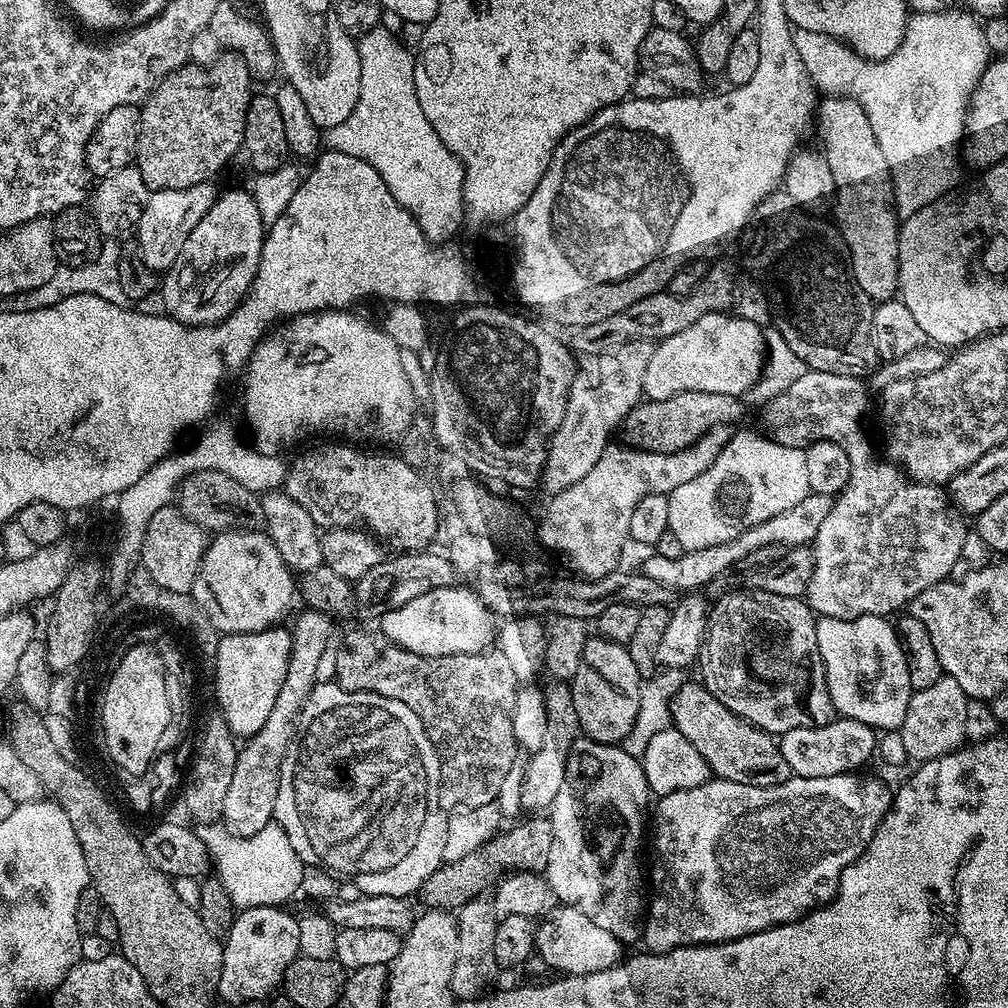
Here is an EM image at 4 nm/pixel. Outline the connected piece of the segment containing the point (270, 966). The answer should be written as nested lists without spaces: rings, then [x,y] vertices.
[[[283,907],[241,909],[222,942],[223,966],[219,974],[217,997],[230,1004],[246,1004],[271,997],[283,981],[285,970],[300,953],[298,918]]]

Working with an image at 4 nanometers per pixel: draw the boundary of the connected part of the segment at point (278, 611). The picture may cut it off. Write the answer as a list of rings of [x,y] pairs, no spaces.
[[[267,531],[224,532],[221,536],[211,537],[208,549],[204,551],[200,572],[194,578],[191,595],[221,634],[250,634],[277,627],[283,621],[280,619],[291,610],[292,599],[296,596],[296,584],[292,577],[293,570],[283,560]]]

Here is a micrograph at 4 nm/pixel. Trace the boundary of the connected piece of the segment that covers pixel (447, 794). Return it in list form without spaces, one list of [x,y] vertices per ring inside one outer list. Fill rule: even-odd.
[[[356,628],[353,632],[348,632],[340,640],[340,649],[336,652],[336,676],[335,683],[341,688],[350,690],[351,692],[373,692],[374,694],[382,694],[382,698],[394,698],[398,702],[402,702],[402,706],[410,706],[410,710],[418,710],[418,718],[426,720],[427,726],[430,726],[432,732],[430,734],[450,734],[450,724],[452,724],[452,750],[444,750],[443,758],[446,760],[446,766],[440,766],[440,789],[438,790],[438,802],[442,806],[445,814],[453,812],[469,812],[470,810],[478,810],[478,806],[486,806],[487,804],[496,804],[498,798],[496,795],[504,788],[504,783],[508,780],[508,775],[512,772],[512,767],[516,764],[516,752],[518,753],[518,745],[514,738],[514,698],[518,698],[518,690],[522,686],[522,681],[514,674],[511,663],[506,659],[506,654],[502,654],[499,650],[485,650],[483,652],[475,652],[474,654],[450,654],[449,656],[419,656],[410,650],[406,650],[402,646],[395,644],[389,636],[385,636],[383,631],[367,632],[364,628]]]

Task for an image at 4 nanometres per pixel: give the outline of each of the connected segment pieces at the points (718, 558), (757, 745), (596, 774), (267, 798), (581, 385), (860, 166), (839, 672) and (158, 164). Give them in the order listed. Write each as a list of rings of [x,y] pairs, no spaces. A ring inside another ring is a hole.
[[[809,494],[798,502],[798,506],[790,506],[790,510],[782,510],[782,514],[774,514],[766,518],[766,522],[758,522],[758,526],[750,526],[738,538],[730,542],[722,542],[718,546],[710,546],[706,550],[685,552],[682,558],[662,558],[652,554],[642,566],[642,572],[662,586],[675,588],[680,594],[702,590],[712,578],[722,573],[722,570],[735,569],[750,554],[750,550],[758,550],[758,546],[783,544],[785,546],[811,545],[815,541],[826,514],[830,514],[834,503],[831,496]]]
[[[681,683],[672,705],[671,723],[686,736],[686,741],[702,754],[709,764],[711,775],[717,780],[729,780],[746,786],[774,786],[793,775],[786,758],[782,758],[779,743],[769,733],[754,724],[742,723],[727,706],[703,683]]]
[[[580,738],[570,750],[566,762],[566,778],[562,778],[562,790],[558,790],[558,798],[554,798],[550,809],[554,846],[550,846],[550,862],[546,869],[546,875],[548,884],[552,888],[553,897],[560,904],[569,904],[582,910],[582,914],[586,914],[586,918],[590,918],[590,922],[594,922],[594,926],[602,926],[602,930],[607,930],[621,942],[639,941],[642,936],[642,913],[646,908],[646,876],[645,873],[644,876],[640,873],[640,847],[644,844],[644,807],[648,804],[648,798],[650,799],[650,791],[644,766],[637,757],[626,754],[626,750],[622,746]]]
[[[319,610],[302,613],[297,618],[296,625],[291,625],[290,631],[294,641],[292,661],[288,663],[282,690],[278,690],[278,698],[274,698],[274,707],[270,709],[262,730],[243,741],[223,803],[221,819],[225,831],[237,839],[252,837],[273,821],[274,802],[282,783],[280,771],[295,741],[296,726],[300,723],[302,710],[321,679],[320,663],[323,662],[324,655],[328,652],[328,643],[332,640],[332,622],[333,617],[328,612]]]
[[[632,340],[612,352],[605,352],[603,355],[591,359],[587,363],[588,366],[584,367],[583,365],[577,371],[568,395],[567,412],[562,418],[560,428],[552,436],[548,447],[547,462],[544,464],[544,473],[541,476],[541,485],[548,492],[547,495],[553,496],[568,489],[593,470],[595,463],[604,453],[604,449],[609,447],[612,432],[615,429],[617,431],[630,410],[641,403],[646,368],[649,366],[654,350],[655,343],[653,341]]]
[[[825,95],[818,104],[818,120],[819,123],[824,123],[820,128],[824,135],[822,151],[836,183],[834,220],[849,250],[852,277],[856,279],[858,286],[862,286],[862,290],[866,290],[873,302],[891,300],[900,287],[901,221],[896,215],[896,193],[892,187],[892,175],[886,166],[886,158],[882,155],[882,146],[878,146],[878,138],[874,136],[874,126],[870,126],[870,118],[866,116],[866,110],[862,110],[860,103],[848,96]]]
[[[822,616],[817,619],[818,650],[822,654],[826,682],[832,705],[843,719],[857,720],[877,730],[899,730],[906,718],[906,706],[914,691],[910,682],[908,654],[900,644],[900,637],[891,619],[883,616],[859,616],[853,620]]]
[[[225,51],[223,55],[208,67],[201,67],[198,64],[189,62],[183,68],[177,68],[176,71],[170,73],[164,78],[164,81],[156,87],[151,96],[144,101],[140,108],[140,144],[136,148],[135,167],[139,168],[142,174],[142,182],[146,182],[146,186],[150,190],[159,190],[162,188],[185,188],[186,186],[194,186],[195,184],[203,184],[213,179],[215,172],[220,172],[228,164],[228,159],[240,152],[244,143],[244,127],[246,126],[248,104],[254,95],[254,77],[249,70],[243,57],[233,51]]]

